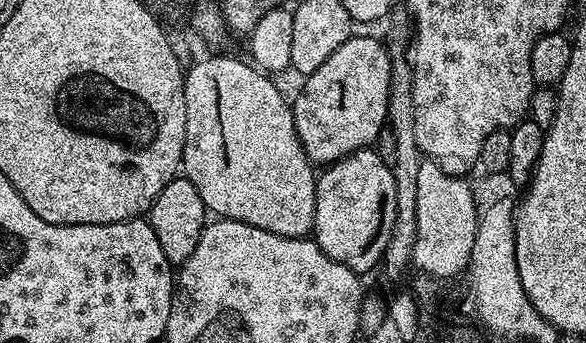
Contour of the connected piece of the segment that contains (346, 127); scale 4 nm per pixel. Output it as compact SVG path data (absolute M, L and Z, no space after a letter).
M352 35L342 44L336 51L332 51L332 55L328 55L328 59L315 73L309 74L305 78L306 81L302 85L302 90L298 93L298 98L293 98L292 108L294 111L294 135L298 138L299 146L307 161L318 167L333 165L339 161L341 157L347 157L349 153L355 153L358 149L364 149L373 146L378 139L378 133L387 124L386 111L388 109L388 95L390 94L390 62L391 54L386 54L386 49L374 37L358 37Z

